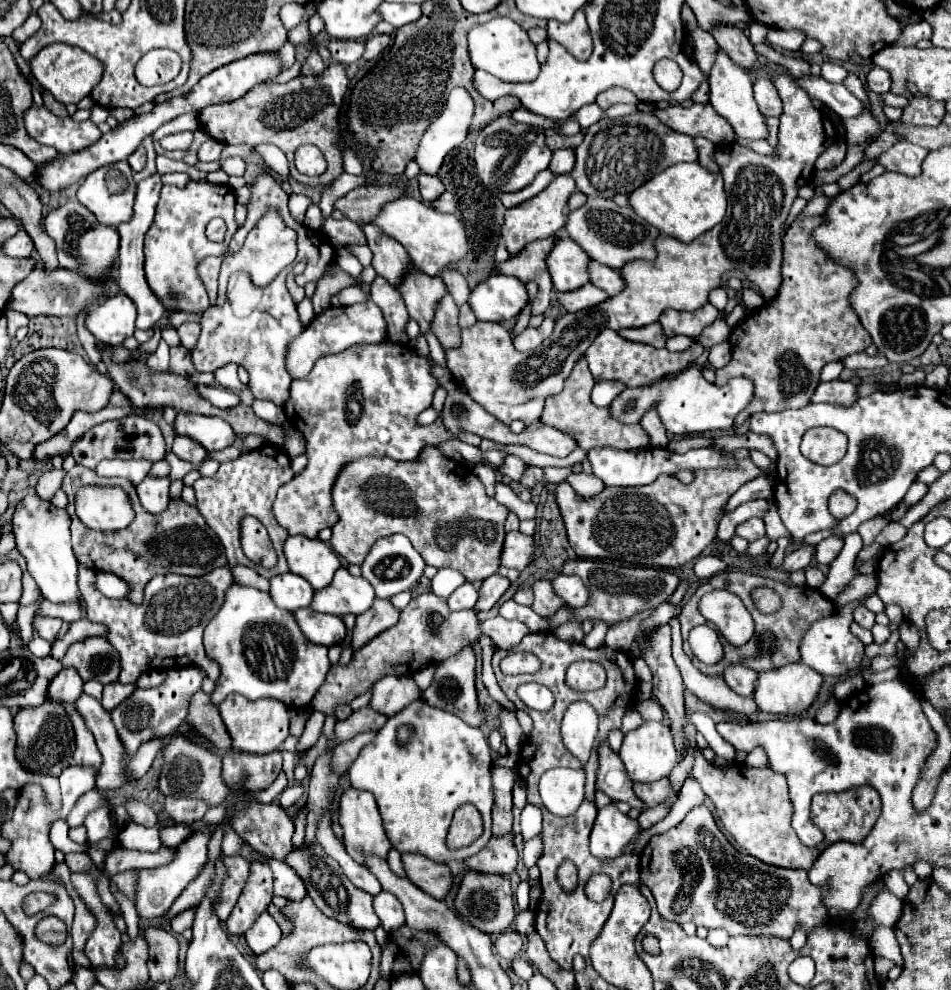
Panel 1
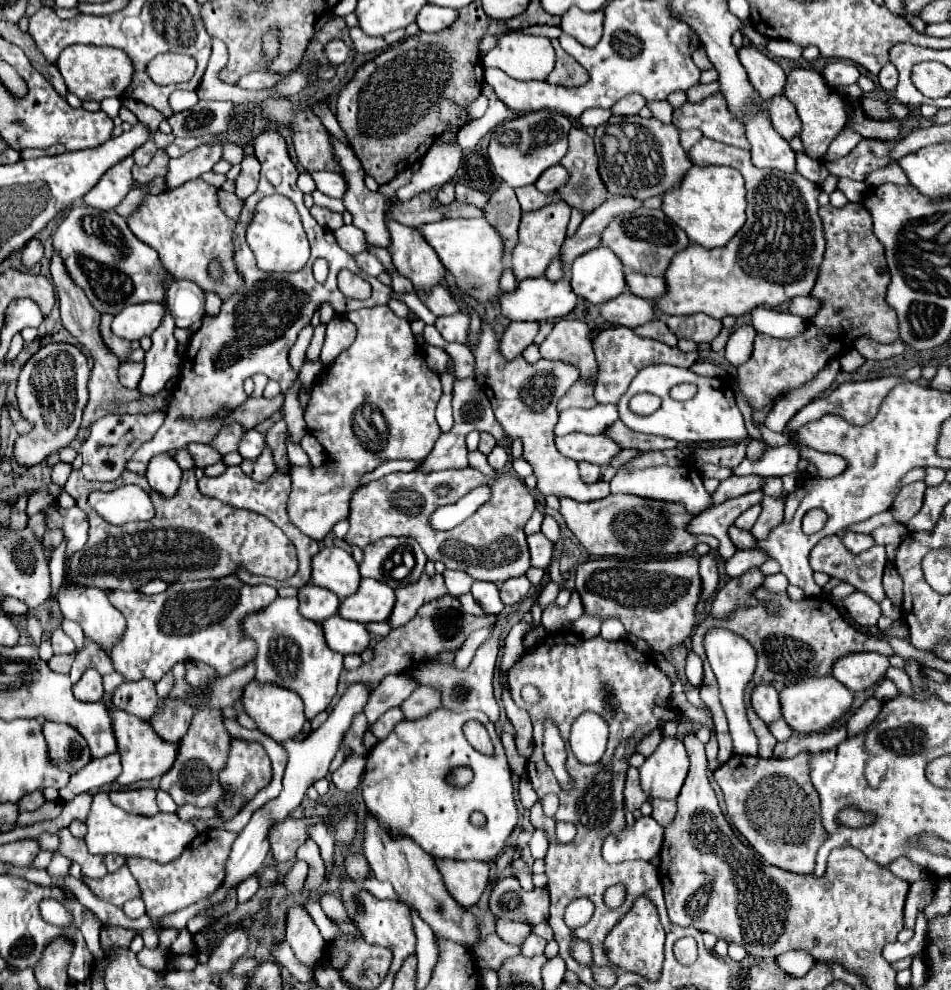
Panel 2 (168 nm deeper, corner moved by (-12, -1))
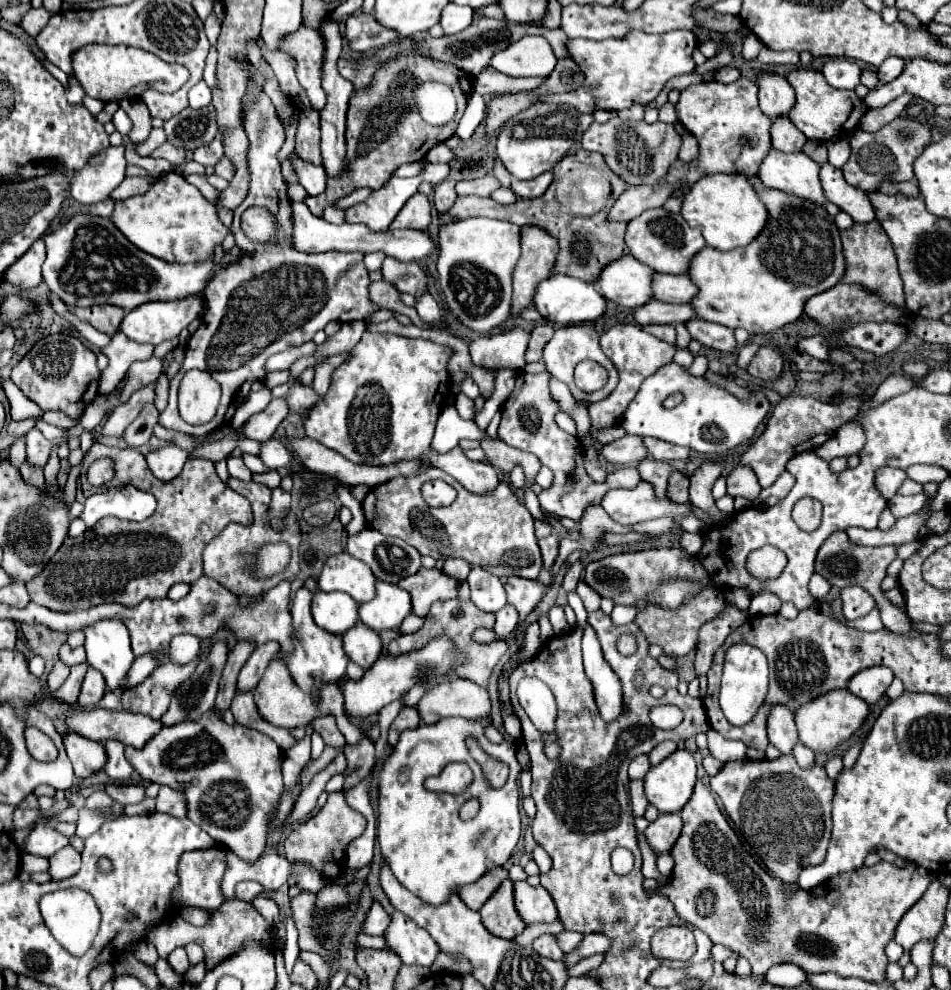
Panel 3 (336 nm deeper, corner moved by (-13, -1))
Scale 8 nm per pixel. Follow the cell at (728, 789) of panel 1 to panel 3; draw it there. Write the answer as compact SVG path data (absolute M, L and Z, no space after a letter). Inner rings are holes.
M777 757L773 761L729 761L715 777L711 777L709 787L713 793L719 795L725 813L745 835L747 843L761 857L769 872L781 881L797 883L797 877L805 865L819 865L825 861L831 837L831 799L835 785L833 781L829 781L825 769L821 769L819 765L813 765L811 769L801 769L793 757Z

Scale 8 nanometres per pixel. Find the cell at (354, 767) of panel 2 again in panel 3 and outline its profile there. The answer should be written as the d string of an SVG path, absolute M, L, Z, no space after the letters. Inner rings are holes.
M363 737L355 745L345 745L343 753L347 755L347 771L345 771L345 789L357 785L361 777L369 777L369 771L375 763L375 749L373 743Z

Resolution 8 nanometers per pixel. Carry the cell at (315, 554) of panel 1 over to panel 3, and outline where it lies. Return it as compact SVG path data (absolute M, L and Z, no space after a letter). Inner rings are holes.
M341 553L329 557L325 563L319 577L319 589L327 593L343 591L355 601L367 603L375 597L375 581L373 571L363 561L351 557L349 553Z

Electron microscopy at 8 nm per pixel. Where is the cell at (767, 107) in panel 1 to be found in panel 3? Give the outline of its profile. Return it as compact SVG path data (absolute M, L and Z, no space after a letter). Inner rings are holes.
M779 117L771 125L771 139L773 139L773 149L781 153L797 153L803 149L807 143L807 137L791 125L789 117Z

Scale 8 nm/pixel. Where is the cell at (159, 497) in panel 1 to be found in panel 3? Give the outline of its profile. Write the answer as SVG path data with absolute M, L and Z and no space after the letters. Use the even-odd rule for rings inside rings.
M173 443L167 447L161 447L157 451L149 451L145 455L151 473L155 477L159 477L161 481L171 481L173 477L177 477L183 469L187 457L189 457L189 451L185 451Z

